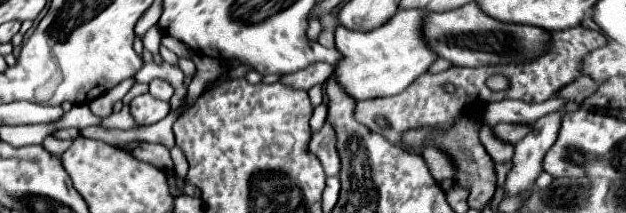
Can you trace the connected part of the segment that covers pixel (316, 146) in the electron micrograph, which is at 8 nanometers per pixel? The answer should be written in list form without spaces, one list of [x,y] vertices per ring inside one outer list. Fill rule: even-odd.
[[[323,125],[323,129],[313,135],[309,143],[309,151],[319,159],[327,177],[339,173],[339,155],[335,151],[335,133],[331,131],[331,127]]]

